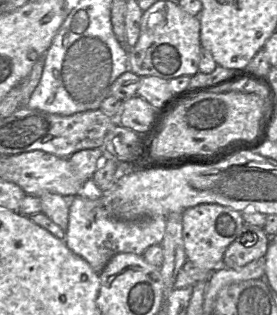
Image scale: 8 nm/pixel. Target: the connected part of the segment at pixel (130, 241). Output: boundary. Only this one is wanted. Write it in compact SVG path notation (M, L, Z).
M64 196L69 205L68 226L65 230L65 244L76 255L82 257L91 268L100 273L108 261L118 253L142 255L154 244L160 244L164 237L166 217L144 217L134 221L120 220L105 209L102 196Z

